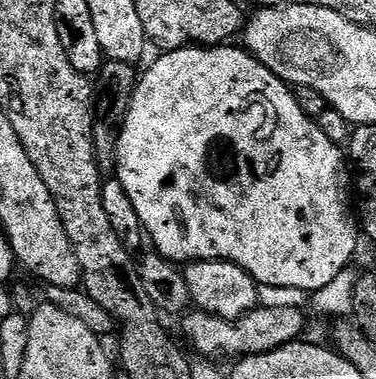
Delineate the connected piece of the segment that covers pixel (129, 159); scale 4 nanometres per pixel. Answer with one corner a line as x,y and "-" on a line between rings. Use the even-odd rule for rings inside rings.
197,44
187,46
185,50
172,50
169,52
159,53
158,59
147,68
138,79
138,87
134,93
134,99
130,105
130,111
126,117
126,122
122,125
122,135
120,136
120,144
118,145
118,165
116,167
116,177
120,184
124,184
124,192
128,192
128,200
132,200
132,208
136,208
136,216
140,216
140,224
144,231
145,237
148,239
157,253
165,256
170,262
175,264
189,264
192,262
217,262
225,260
236,264
240,268
244,268
254,277
255,282
259,286
262,285
279,285
280,288
298,288
307,292
313,292
324,288
326,284
331,284
332,280
339,276
342,270
347,269
351,265
350,261
354,258
354,253
358,250
358,238
360,239
360,226
356,221
355,211
346,203
346,194
342,191
342,162
344,166
344,154
340,151
339,143
328,140
328,136
324,136
324,132
320,132
317,121
309,118
304,112
300,112
300,104
296,104
296,96
294,90
280,76
276,76
264,64
260,64
260,60
256,60
241,45
223,44
221,46
211,46
203,48

